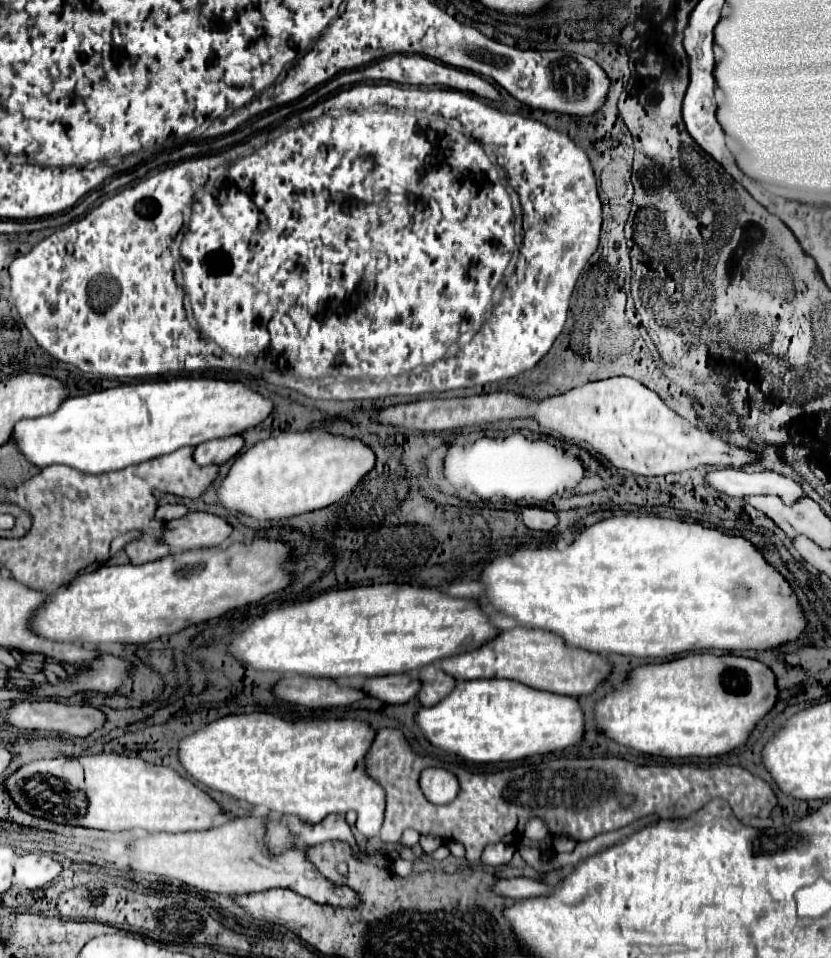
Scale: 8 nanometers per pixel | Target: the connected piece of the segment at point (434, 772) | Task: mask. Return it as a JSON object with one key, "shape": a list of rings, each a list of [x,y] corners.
{"shape":[[[425,768],[419,784],[427,800],[433,804],[449,804],[459,794],[457,776],[445,768]]]}

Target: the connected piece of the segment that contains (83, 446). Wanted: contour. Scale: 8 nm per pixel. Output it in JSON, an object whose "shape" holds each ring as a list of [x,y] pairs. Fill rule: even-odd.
{"shape":[[[175,378],[169,382],[127,384],[93,392],[87,396],[67,398],[53,414],[21,420],[13,430],[13,440],[19,444],[21,452],[31,464],[43,468],[51,464],[67,464],[89,474],[103,474],[153,460],[183,446],[199,446],[205,440],[245,432],[247,428],[261,424],[271,412],[273,402],[241,382],[229,382],[219,378]]]}

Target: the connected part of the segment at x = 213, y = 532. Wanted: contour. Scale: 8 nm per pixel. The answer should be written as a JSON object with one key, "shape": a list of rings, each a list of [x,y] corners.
{"shape":[[[189,512],[187,516],[165,524],[163,542],[181,550],[211,548],[221,546],[231,534],[233,526],[225,518],[209,512]]]}

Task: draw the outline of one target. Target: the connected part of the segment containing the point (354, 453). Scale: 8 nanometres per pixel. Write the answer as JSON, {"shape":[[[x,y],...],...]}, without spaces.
{"shape":[[[323,428],[303,432],[283,432],[275,438],[257,442],[253,448],[235,458],[235,464],[231,466],[227,478],[221,480],[219,484],[219,504],[231,512],[243,512],[257,520],[279,520],[319,510],[347,496],[361,482],[361,478],[375,468],[375,460],[377,460],[375,452],[359,438],[333,436]]]}

